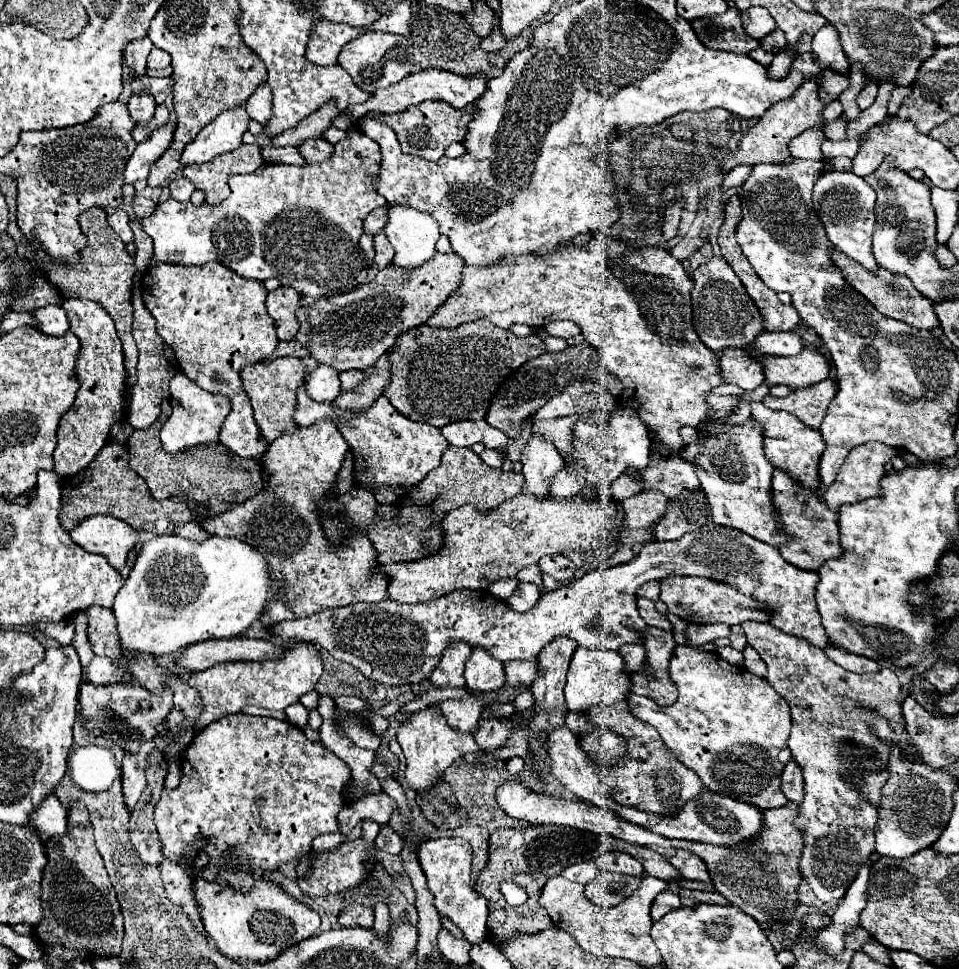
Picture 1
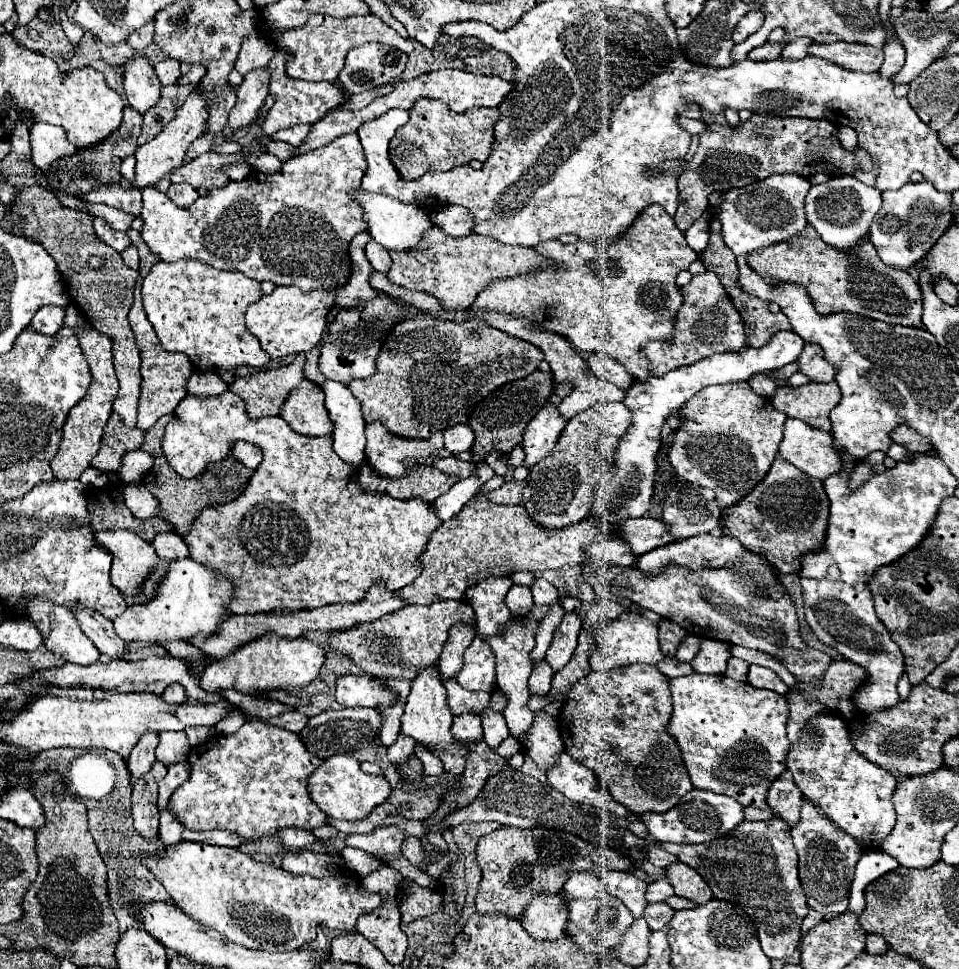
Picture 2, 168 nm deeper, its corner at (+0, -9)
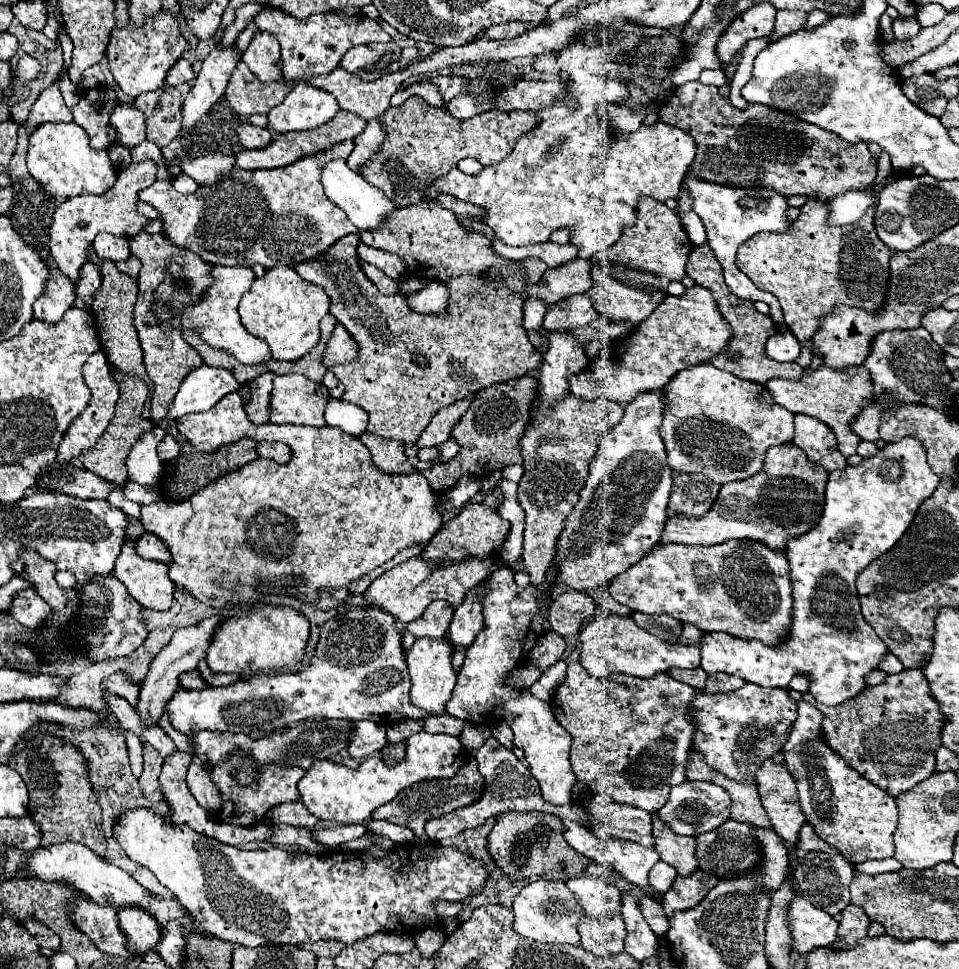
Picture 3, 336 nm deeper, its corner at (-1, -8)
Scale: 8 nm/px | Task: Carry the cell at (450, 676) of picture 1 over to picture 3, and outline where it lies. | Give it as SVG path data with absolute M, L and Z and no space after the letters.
M476 586L474 590L470 590L462 606L456 608L446 636L452 648L468 648L474 642L476 634L482 630L482 604L478 600L478 592L482 590L484 586Z

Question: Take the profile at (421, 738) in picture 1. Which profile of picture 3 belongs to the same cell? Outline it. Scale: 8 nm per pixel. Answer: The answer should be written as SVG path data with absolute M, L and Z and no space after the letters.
M416 640L414 646L406 654L412 690L410 690L410 702L424 710L430 716L444 716L444 708L452 696L454 684L456 684L456 672L450 664L452 658L452 646L448 640Z

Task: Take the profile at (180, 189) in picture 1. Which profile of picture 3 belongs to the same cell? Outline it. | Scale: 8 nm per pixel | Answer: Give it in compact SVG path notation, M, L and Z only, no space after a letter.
M180 174L178 178L174 178L174 180L172 180L172 186L174 186L178 192L182 192L182 194L192 194L192 192L196 192L196 188L198 188L198 184L196 184L190 176L186 176L186 174Z

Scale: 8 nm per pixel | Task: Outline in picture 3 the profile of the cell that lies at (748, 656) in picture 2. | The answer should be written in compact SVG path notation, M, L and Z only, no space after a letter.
M800 700L798 718L782 748L786 768L796 780L806 820L814 826L822 840L836 846L852 864L870 858L882 860L894 856L892 834L898 824L896 798L882 788L876 788L870 780L864 780L864 776L860 776L854 768L848 768L844 758L836 756L836 752L828 748L822 732L822 720L824 714L816 710L816 706Z

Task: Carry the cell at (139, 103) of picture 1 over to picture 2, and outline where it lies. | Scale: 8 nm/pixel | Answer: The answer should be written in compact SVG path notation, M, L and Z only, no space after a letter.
M137 55L123 63L123 91L129 105L139 113L151 109L151 105L159 99L161 81L145 55Z

